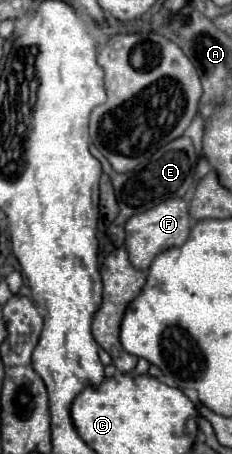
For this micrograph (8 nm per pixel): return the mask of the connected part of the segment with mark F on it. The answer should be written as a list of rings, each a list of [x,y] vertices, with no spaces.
[[[171,198],[171,200],[165,200],[157,206],[153,206],[151,210],[143,212],[143,214],[135,214],[127,220],[125,224],[125,230],[127,230],[127,240],[125,240],[125,246],[127,246],[127,252],[129,252],[129,260],[131,264],[141,270],[141,272],[147,272],[153,258],[173,246],[181,246],[187,236],[189,236],[189,210],[187,210],[187,204],[181,200],[181,198]]]

